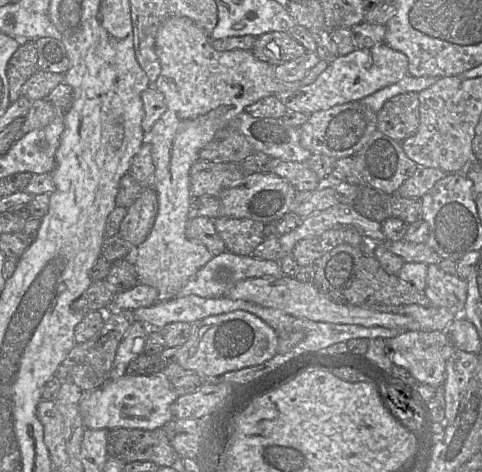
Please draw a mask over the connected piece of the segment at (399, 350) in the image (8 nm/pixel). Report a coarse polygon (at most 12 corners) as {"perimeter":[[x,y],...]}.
{"perimeter":[[442,331],[385,339],[394,365],[420,383],[444,384],[456,349]]}

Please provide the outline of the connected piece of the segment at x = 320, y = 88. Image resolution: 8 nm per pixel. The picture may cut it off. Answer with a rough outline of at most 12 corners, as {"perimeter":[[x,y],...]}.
{"perimeter":[[381,42],[329,61],[312,84],[276,97],[310,115],[359,101],[407,74]]}

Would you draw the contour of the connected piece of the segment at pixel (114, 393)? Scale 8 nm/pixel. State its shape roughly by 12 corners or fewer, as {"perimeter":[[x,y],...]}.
{"perimeter":[[162,372],[83,393],[84,429],[155,430],[178,395]]}

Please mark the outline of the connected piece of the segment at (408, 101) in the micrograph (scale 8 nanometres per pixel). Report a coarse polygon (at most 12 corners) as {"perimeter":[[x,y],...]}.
{"perimeter":[[418,93],[387,100],[376,129],[402,142],[416,133]]}

